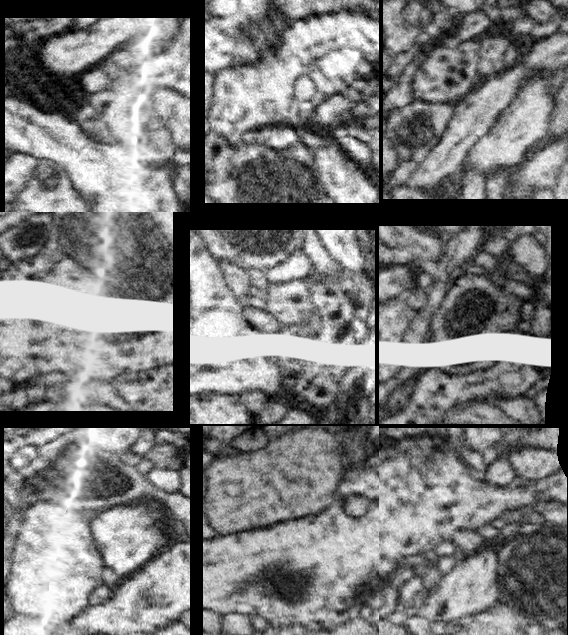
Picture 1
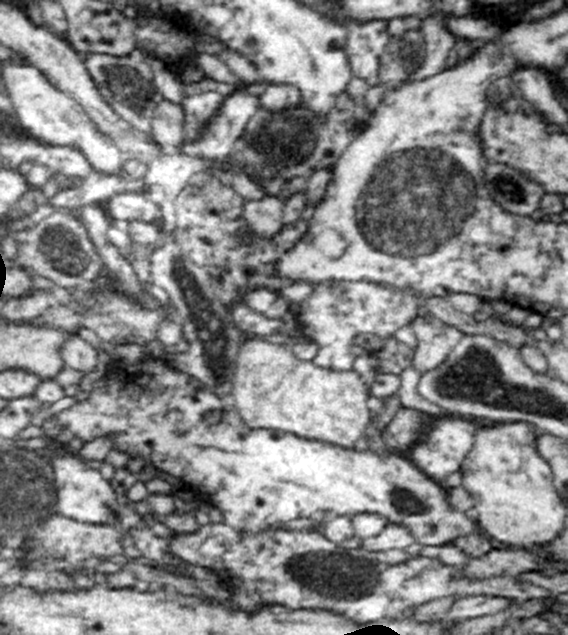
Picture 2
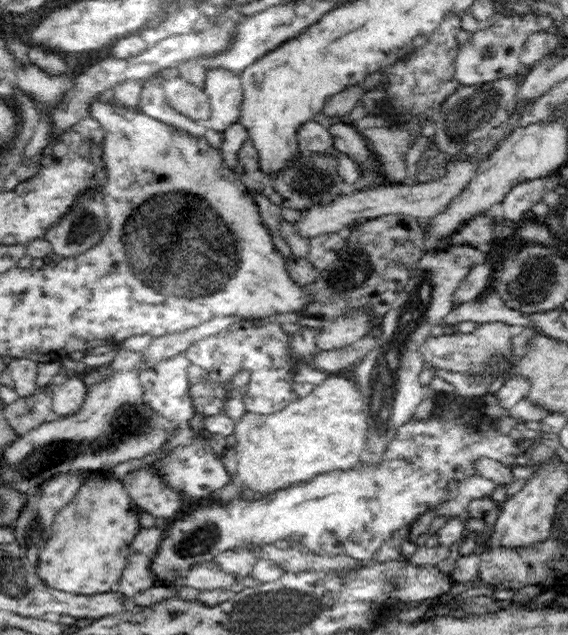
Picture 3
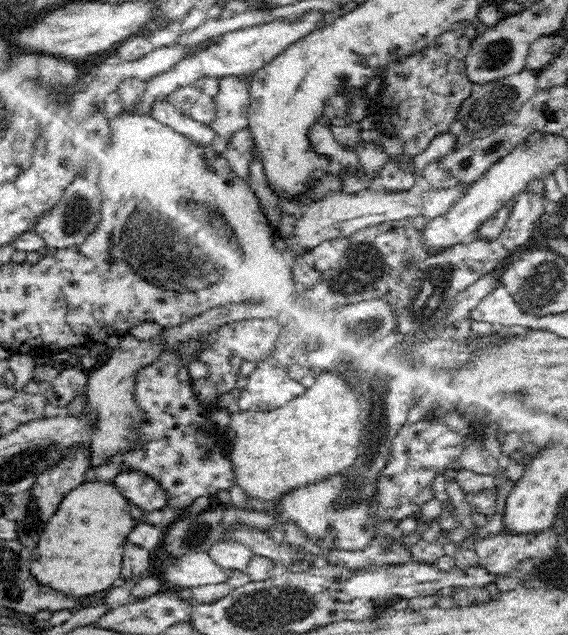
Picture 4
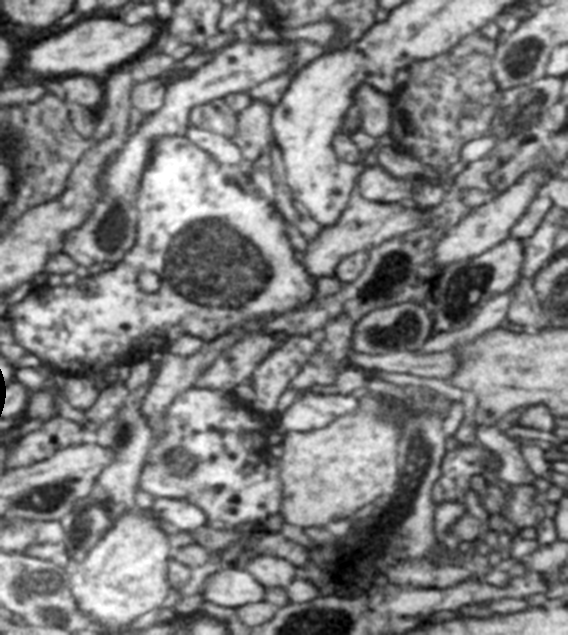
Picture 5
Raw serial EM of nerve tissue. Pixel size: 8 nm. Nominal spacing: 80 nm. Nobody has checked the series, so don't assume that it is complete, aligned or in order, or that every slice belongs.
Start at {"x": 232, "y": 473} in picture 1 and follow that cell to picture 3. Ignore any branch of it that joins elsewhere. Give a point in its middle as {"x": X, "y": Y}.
{"x": 326, "y": 431}

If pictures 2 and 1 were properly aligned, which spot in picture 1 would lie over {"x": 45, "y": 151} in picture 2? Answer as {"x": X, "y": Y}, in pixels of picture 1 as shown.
{"x": 508, "y": 189}

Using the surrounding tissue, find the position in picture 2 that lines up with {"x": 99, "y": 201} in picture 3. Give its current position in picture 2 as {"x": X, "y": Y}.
{"x": 491, "y": 156}

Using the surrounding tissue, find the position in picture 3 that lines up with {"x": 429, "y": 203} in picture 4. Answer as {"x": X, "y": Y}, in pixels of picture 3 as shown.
{"x": 423, "y": 200}

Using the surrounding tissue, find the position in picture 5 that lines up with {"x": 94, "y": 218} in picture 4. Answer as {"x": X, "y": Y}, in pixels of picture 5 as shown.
{"x": 130, "y": 240}

